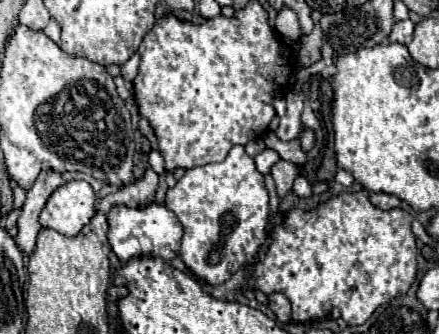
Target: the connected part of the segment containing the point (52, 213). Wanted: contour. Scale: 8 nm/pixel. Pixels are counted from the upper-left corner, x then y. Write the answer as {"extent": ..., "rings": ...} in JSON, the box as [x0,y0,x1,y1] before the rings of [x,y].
{"extent":[40,181,96,235],"rings":[[[68,181],[58,187],[46,201],[40,223],[52,227],[62,235],[78,235],[80,229],[96,213],[96,195],[86,181]]]}

